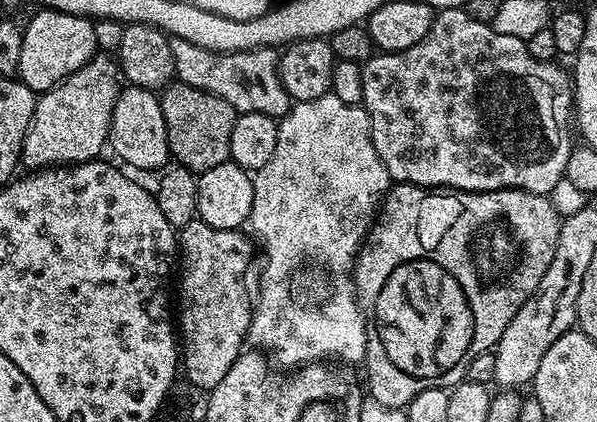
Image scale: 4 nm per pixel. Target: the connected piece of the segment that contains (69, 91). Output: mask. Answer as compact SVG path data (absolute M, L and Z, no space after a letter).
M106 54L95 55L93 60L80 66L76 74L72 74L66 80L60 81L54 88L41 93L34 105L34 117L26 131L26 137L22 143L23 169L41 170L55 166L69 166L83 164L89 160L97 160L103 155L102 147L107 147L110 138L110 123L112 122L112 110L116 106L116 98L120 91L120 69L113 59Z

